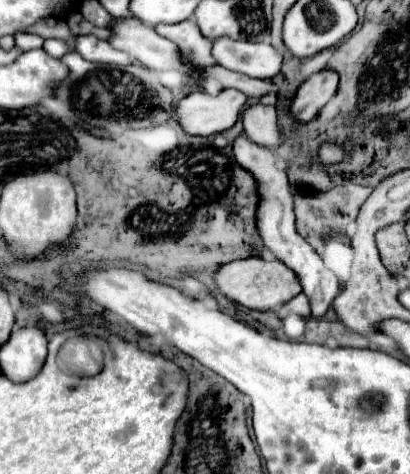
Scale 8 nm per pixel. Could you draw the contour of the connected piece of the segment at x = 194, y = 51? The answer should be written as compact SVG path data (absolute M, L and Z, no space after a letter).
M184 20L178 24L158 24L156 32L172 42L178 44L182 58L186 62L192 62L194 66L212 66L216 64L210 50L208 48L200 48L200 46L210 46L212 42L202 36L202 32L198 30L198 24L194 20Z

